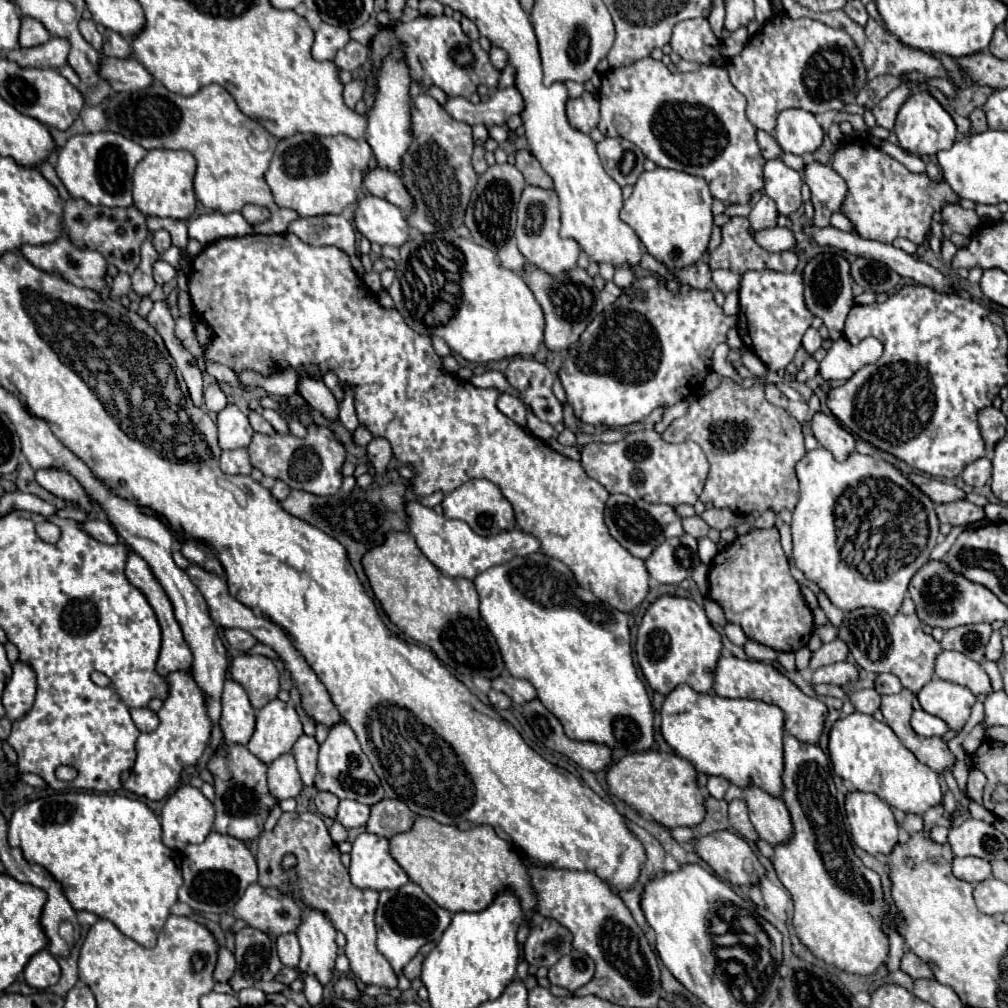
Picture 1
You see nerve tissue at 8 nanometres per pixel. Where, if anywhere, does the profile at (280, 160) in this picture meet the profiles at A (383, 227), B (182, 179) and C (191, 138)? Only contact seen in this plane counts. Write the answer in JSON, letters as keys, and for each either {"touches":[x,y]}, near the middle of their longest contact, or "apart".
{"A":{"touches":[357,199]},"B":"apart","C":{"touches":[269,187]}}

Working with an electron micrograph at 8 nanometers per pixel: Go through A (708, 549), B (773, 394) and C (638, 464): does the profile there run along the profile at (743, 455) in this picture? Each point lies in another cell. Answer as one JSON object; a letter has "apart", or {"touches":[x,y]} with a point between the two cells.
{"A":"apart","B":{"touches":[769,401]},"C":{"touches":[704,455]}}

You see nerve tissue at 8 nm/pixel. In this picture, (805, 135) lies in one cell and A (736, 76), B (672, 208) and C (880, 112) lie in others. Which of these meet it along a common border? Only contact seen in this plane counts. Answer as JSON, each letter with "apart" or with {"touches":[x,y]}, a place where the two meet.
{"A":{"touches":[790,108]},"B":"apart","C":"apart"}

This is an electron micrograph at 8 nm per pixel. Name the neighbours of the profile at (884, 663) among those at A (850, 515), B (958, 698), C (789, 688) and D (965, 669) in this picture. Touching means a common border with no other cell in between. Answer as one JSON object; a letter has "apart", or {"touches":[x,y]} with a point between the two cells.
{"A":{"touches":[875,608]},"B":{"touches":[923,685]},"C":"apart","D":{"touches":[933,662]}}

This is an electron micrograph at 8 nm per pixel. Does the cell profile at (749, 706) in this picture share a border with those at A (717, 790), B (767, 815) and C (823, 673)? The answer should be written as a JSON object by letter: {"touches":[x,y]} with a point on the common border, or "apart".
{"A":{"touches":[721,777]},"B":{"touches":[762,789]},"C":"apart"}

